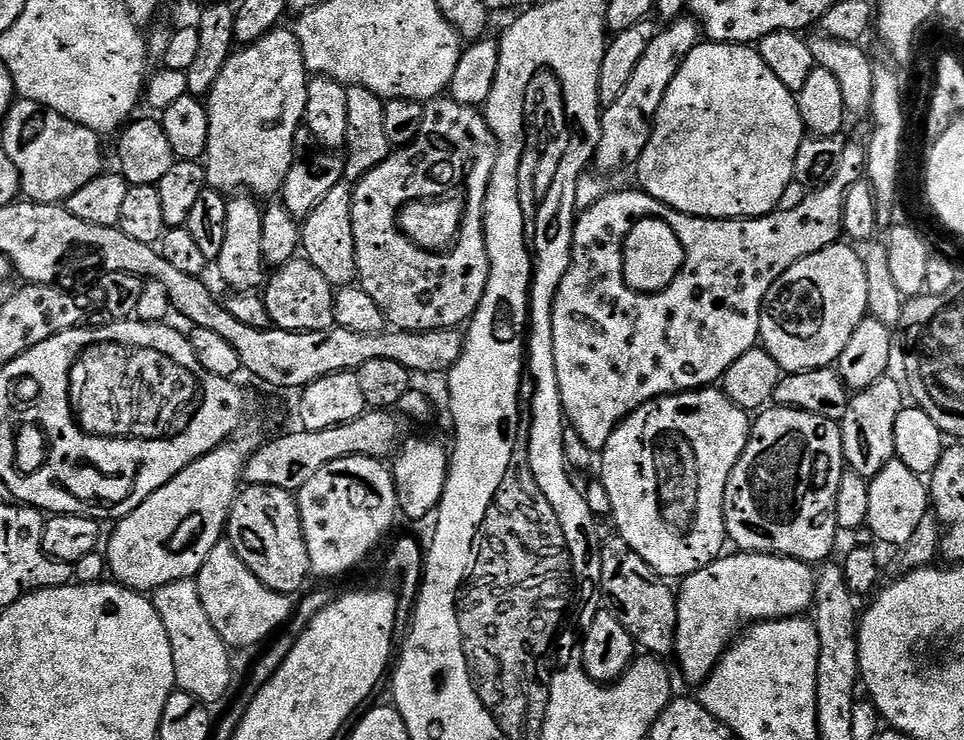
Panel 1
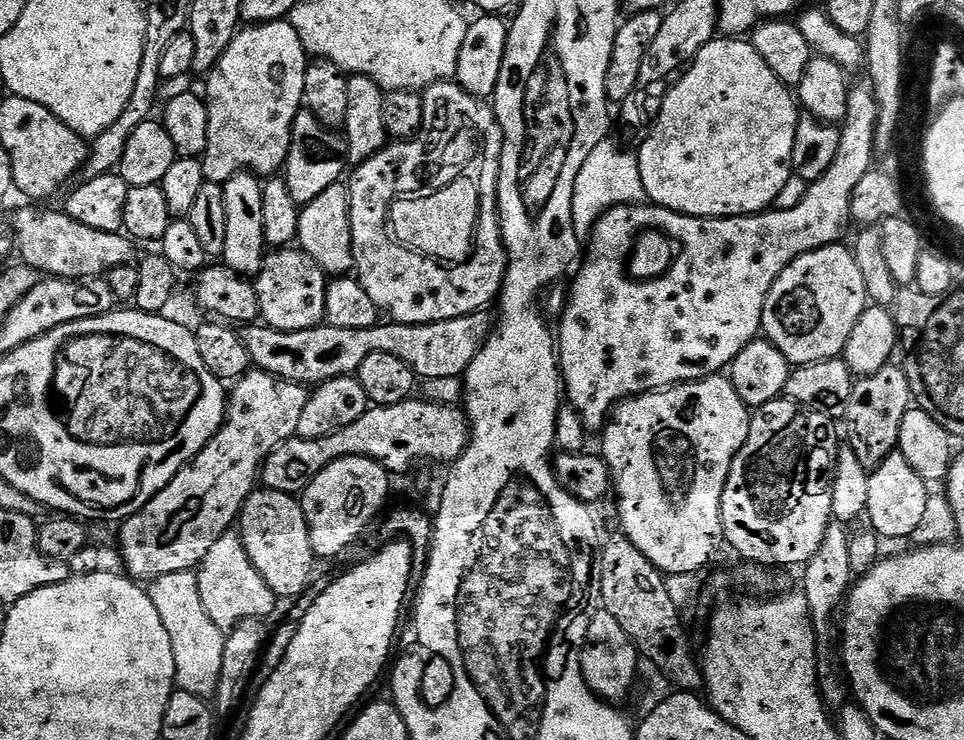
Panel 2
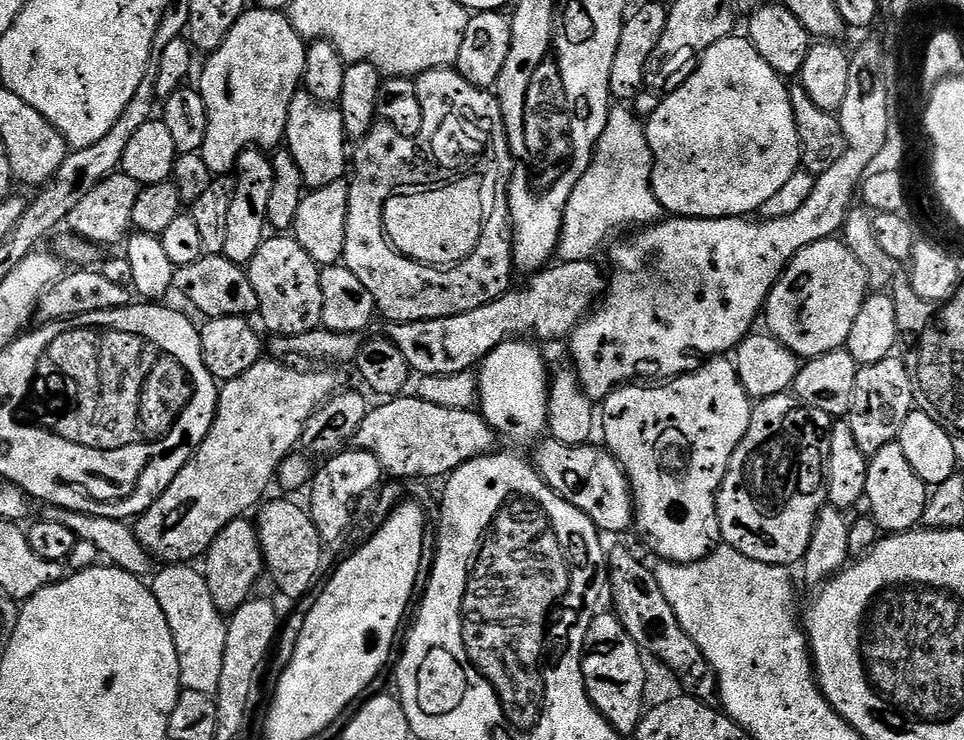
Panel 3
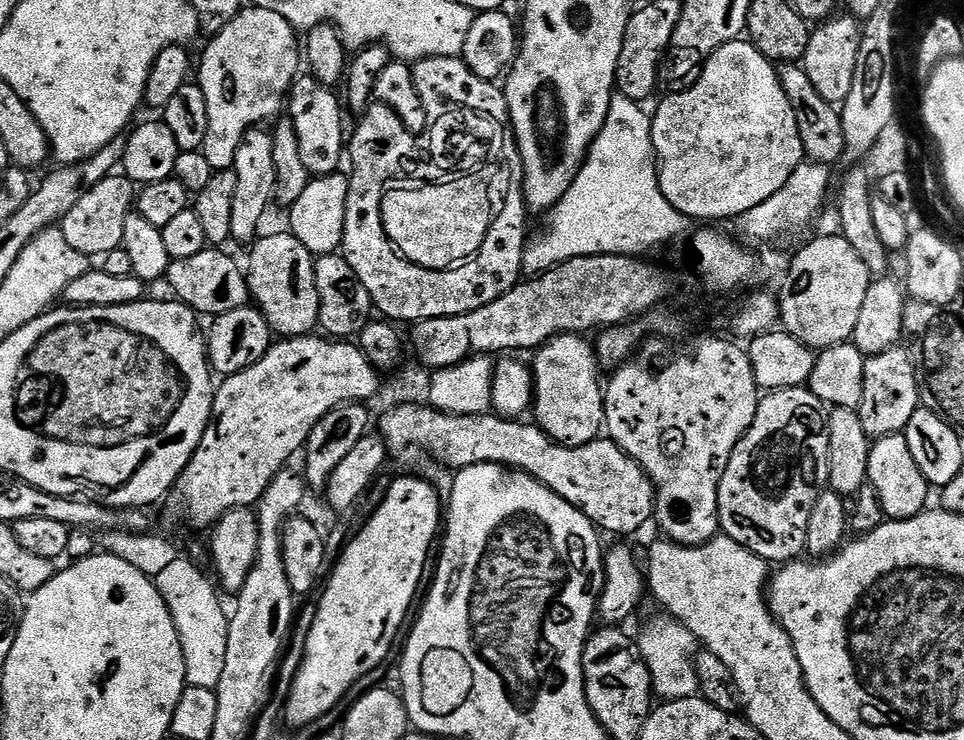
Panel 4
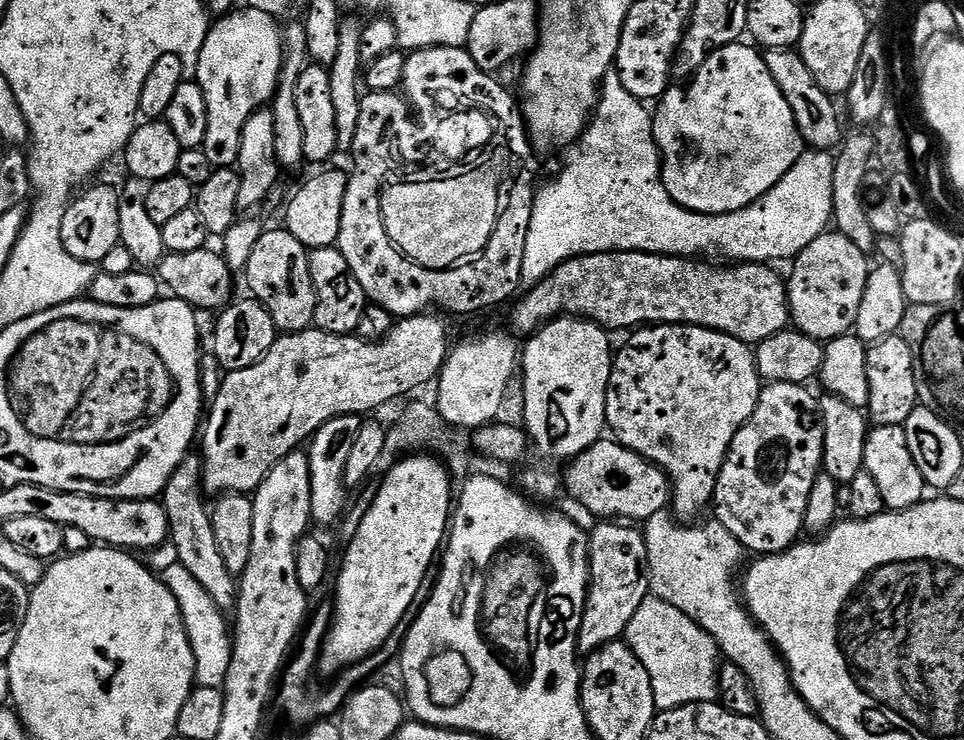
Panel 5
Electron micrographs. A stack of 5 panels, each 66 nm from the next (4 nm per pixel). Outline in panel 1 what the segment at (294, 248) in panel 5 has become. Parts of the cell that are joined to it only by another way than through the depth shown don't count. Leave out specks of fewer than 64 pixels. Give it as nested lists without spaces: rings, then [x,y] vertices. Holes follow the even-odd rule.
[[[306,258],[286,261],[267,277],[263,288],[264,305],[275,327],[287,332],[321,332],[336,323],[334,286],[329,280],[322,278],[319,270]]]

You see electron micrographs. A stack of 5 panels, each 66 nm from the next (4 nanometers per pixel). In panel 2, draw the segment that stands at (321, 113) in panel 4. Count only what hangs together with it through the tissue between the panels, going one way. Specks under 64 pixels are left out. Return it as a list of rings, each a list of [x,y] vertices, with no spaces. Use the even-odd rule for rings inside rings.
[[[301,110],[294,118],[292,145],[288,151],[286,179],[290,186],[290,196],[301,206],[314,202],[322,190],[341,183],[340,176],[346,169],[346,145],[339,131],[322,126],[318,118],[307,110]],[[288,172],[288,173],[287,173]]]

